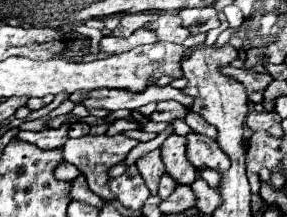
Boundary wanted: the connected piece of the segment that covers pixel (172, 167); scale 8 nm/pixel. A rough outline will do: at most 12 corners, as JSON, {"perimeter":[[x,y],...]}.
{"perimeter":[[171,134],[161,146],[165,172],[193,184],[197,168],[185,158],[185,136]]}

